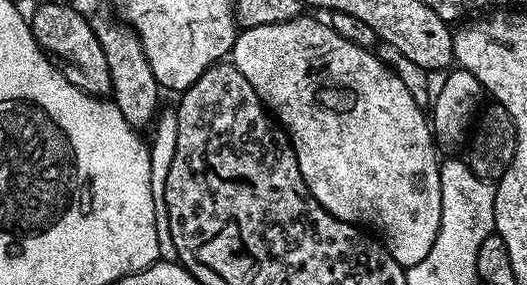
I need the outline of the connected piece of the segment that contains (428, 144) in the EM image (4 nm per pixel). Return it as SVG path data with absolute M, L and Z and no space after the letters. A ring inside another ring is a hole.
M301 17L282 21L278 25L258 25L241 30L232 46L230 61L236 66L238 73L242 73L242 77L246 77L250 85L254 85L254 93L258 93L258 97L263 99L264 106L274 116L277 124L288 132L288 139L292 142L292 147L296 150L298 157L298 169L302 169L302 177L313 197L334 217L347 223L357 224L364 229L371 228L378 236L379 242L383 243L390 253L390 257L394 257L394 261L398 261L400 267L407 269L418 265L418 261L422 261L422 257L430 253L430 245L434 245L434 237L438 237L438 225L442 213L440 163L438 158L436 159L438 148L434 142L429 120L425 112L424 115L420 112L411 89L378 56L372 54L376 53L367 47L359 47L346 41L346 37L338 37L338 33L334 33L334 29L330 29L330 25L323 18Z

